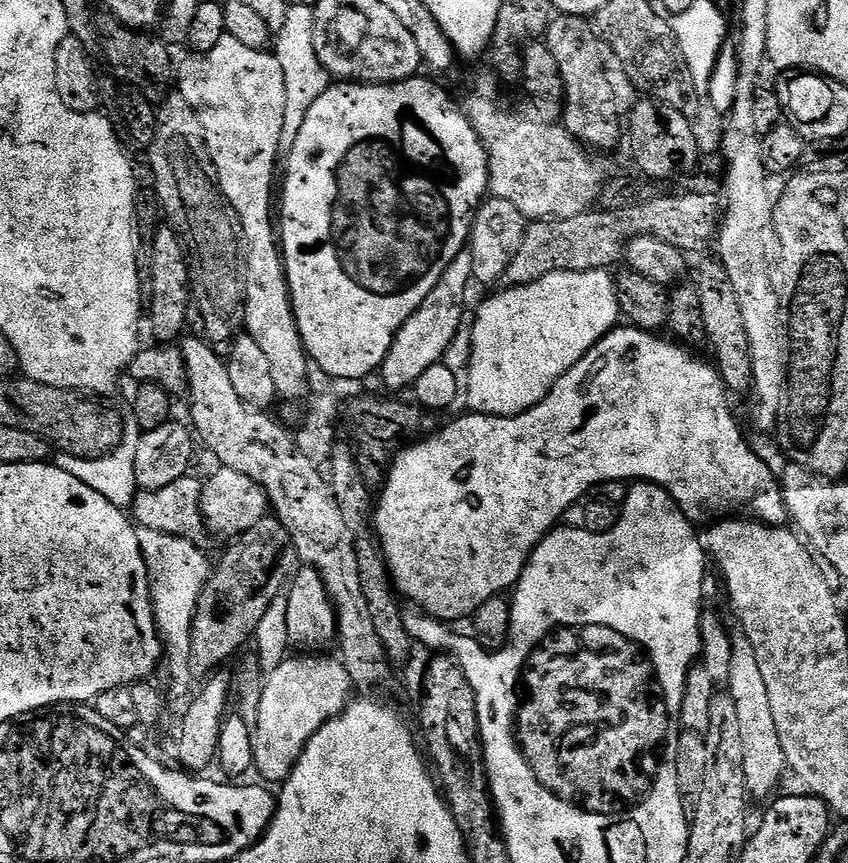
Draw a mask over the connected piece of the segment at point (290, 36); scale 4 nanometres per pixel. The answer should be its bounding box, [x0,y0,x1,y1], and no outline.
[274,7,330,154]

